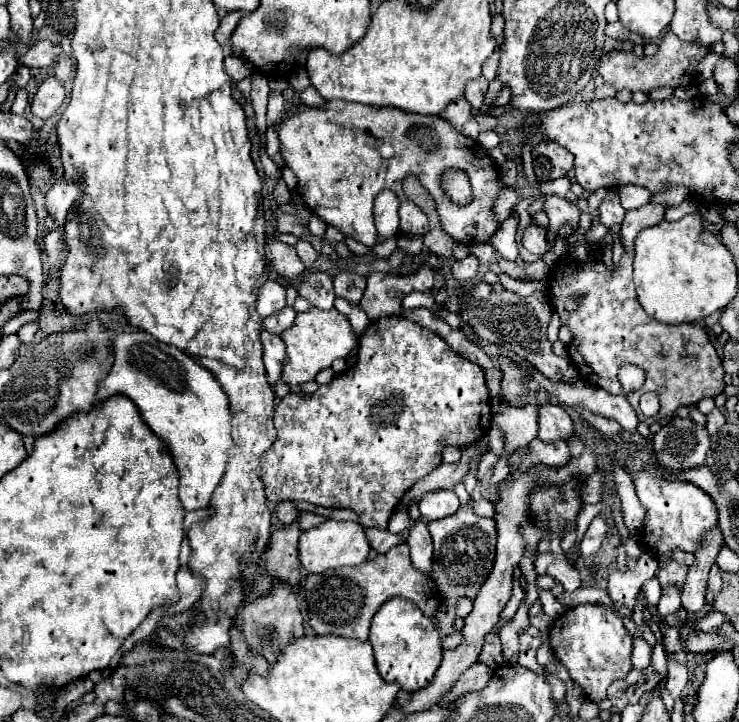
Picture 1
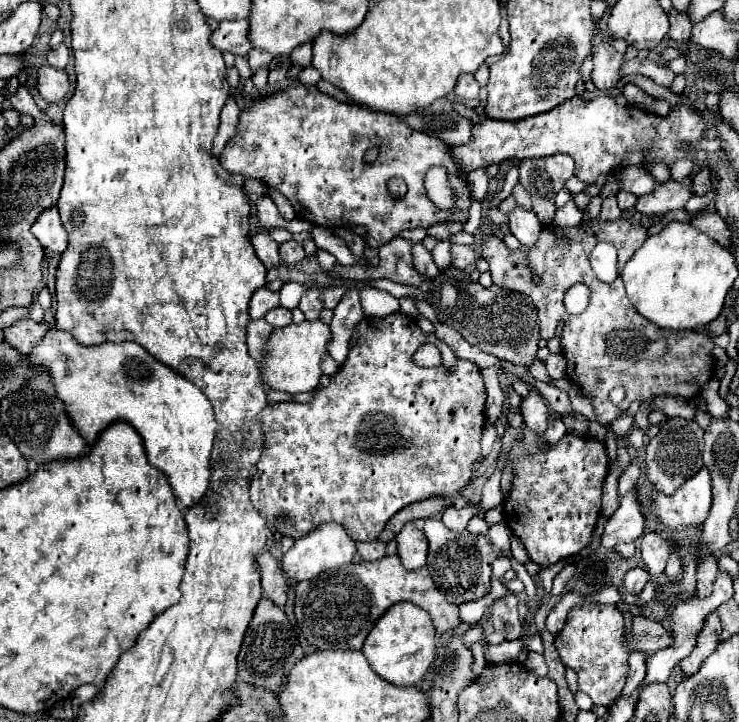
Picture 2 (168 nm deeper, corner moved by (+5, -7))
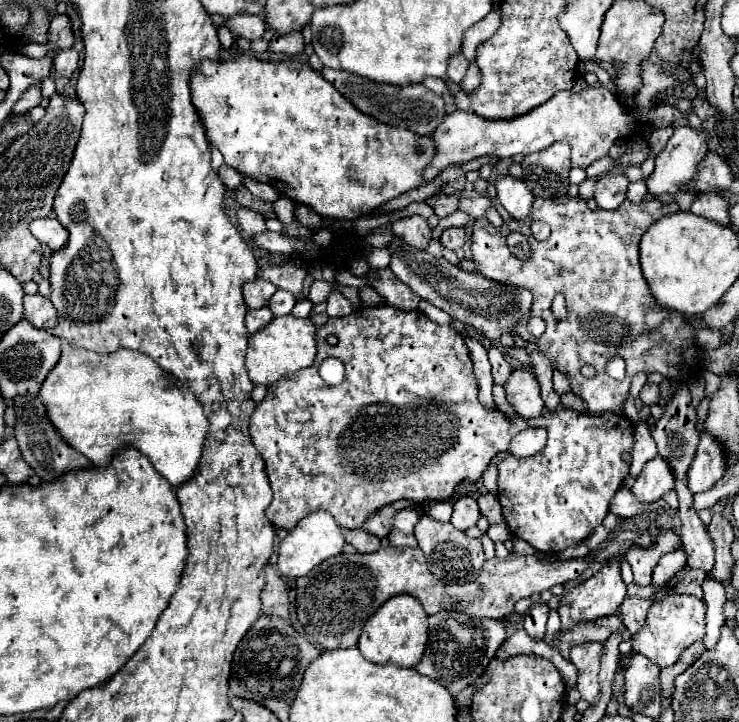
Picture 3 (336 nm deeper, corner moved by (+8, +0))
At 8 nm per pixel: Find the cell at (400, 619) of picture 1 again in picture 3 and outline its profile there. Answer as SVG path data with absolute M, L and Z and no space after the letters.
M398 594L384 602L378 612L362 628L358 650L374 664L398 664L400 668L414 668L426 648L428 640L428 614L422 604L410 594Z

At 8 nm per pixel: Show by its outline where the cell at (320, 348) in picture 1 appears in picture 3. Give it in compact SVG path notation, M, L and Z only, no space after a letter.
M282 316L274 318L266 328L252 334L246 350L246 370L254 384L272 386L280 378L292 376L302 368L314 364L316 358L316 326L310 318L294 318Z

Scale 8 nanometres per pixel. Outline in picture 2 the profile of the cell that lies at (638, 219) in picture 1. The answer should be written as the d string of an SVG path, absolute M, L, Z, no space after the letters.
M685 177L683 181L669 179L665 183L655 183L655 189L649 195L641 195L635 209L643 215L661 217L661 213L669 213L675 209L685 209L685 203L693 195L691 191L693 179Z

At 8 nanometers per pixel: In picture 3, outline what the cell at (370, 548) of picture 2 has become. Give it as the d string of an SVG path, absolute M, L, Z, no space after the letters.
M346 530L344 538L358 552L376 552L380 548L380 540L374 534L368 534L366 530Z

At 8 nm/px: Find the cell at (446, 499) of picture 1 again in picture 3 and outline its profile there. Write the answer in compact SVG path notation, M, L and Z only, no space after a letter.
M458 498L454 502L454 514L452 514L450 522L458 530L468 530L468 528L476 526L478 516L480 516L480 510L478 510L478 504L474 498Z

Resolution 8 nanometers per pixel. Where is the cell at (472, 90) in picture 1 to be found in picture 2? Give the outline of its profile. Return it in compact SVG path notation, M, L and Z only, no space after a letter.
M473 75L459 77L455 85L455 95L457 99L475 99L479 95L479 83L475 81L475 77Z

